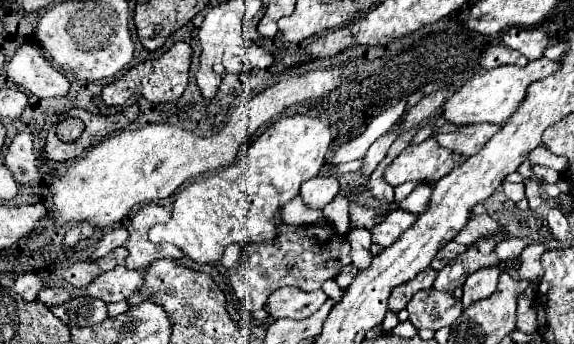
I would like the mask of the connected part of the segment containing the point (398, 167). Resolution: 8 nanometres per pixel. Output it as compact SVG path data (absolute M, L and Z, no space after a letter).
M427 138L417 146L407 146L385 170L389 184L403 184L409 180L421 180L435 184L453 168L453 156L449 148L443 148L435 138Z

